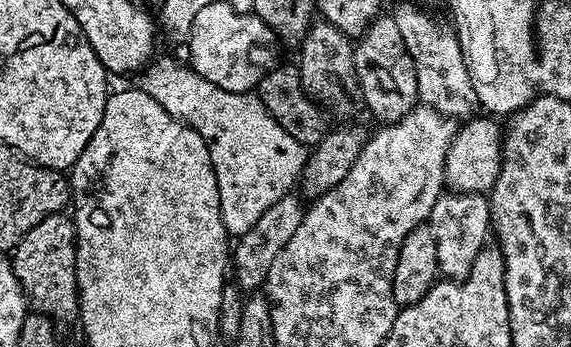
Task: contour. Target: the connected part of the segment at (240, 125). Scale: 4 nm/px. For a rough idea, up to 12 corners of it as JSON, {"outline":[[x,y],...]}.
{"outline":[[156,56],[137,77],[209,147],[238,239],[296,188],[301,144],[254,92]]}

